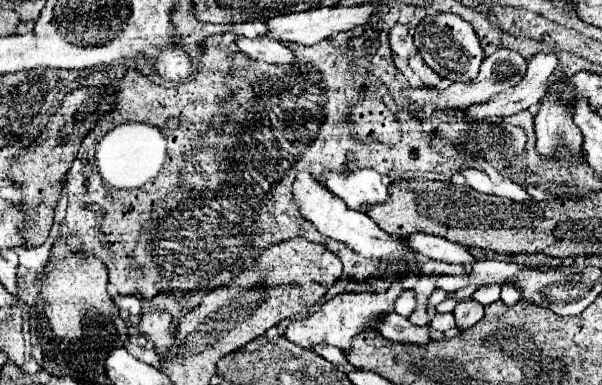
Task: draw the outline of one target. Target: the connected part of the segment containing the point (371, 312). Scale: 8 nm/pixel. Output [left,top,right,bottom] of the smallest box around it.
[285,281,403,351]

